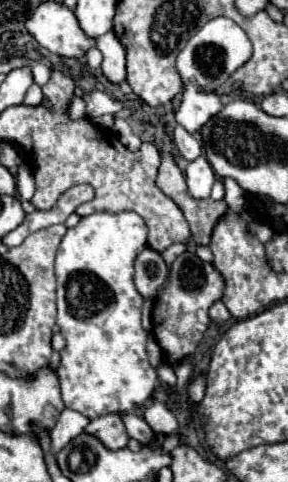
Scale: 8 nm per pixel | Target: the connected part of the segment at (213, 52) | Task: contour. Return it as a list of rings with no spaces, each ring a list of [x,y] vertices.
[[[216,17],[208,21],[194,37],[188,39],[184,49],[176,57],[176,71],[182,79],[182,101],[176,109],[176,121],[190,133],[200,131],[200,127],[214,117],[220,109],[220,97],[216,89],[242,67],[252,57],[252,43],[248,35],[228,17]]]

